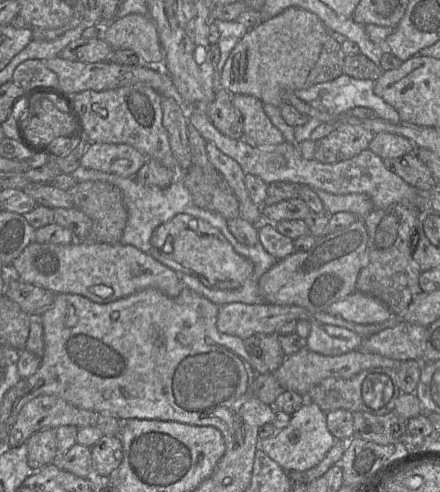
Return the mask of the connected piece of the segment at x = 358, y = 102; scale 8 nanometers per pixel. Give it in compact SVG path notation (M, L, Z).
M346 74L309 88L295 91L296 96L306 102L320 100L334 115L343 115L355 107L366 107L375 111L381 119L400 123L397 111L374 93L375 81L355 79Z

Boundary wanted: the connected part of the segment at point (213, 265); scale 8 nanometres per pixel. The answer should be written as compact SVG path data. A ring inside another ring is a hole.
M178 214L160 225L152 234L150 256L180 275L199 279L211 289L236 289L253 274L250 260L236 253L222 233L207 222L187 214Z

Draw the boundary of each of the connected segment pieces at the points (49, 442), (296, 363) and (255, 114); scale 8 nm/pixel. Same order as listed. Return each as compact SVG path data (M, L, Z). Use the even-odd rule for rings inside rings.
M45 428L37 431L25 443L28 465L34 471L51 464L58 454L55 429Z
M303 347L296 354L286 356L280 367L272 374L284 390L291 390L302 396L306 396L311 387L326 378L339 377L348 379L357 373L370 368L388 367L396 369L399 363L401 362L379 354L365 353L358 350L337 356L324 356Z
M232 95L232 104L243 120L243 140L252 147L269 148L283 143L284 137L263 109L263 103L249 95Z

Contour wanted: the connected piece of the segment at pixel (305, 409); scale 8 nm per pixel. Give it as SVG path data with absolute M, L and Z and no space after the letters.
M306 401L291 415L290 422L284 429L260 440L260 447L284 471L304 472L318 465L335 442L336 438L327 428L326 413L316 403Z

